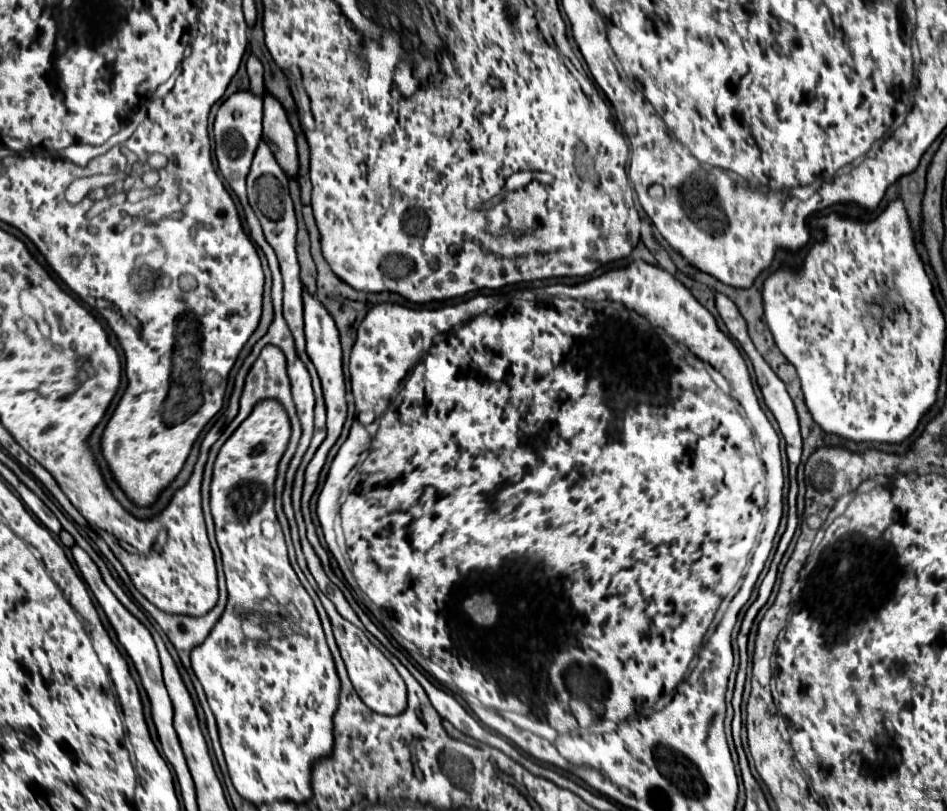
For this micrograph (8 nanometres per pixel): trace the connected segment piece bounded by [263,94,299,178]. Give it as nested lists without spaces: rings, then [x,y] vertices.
[[[265,94],[263,98],[265,98],[263,140],[273,150],[273,156],[277,158],[277,164],[281,166],[281,170],[285,170],[289,178],[297,178],[299,174],[297,144],[295,144],[295,134],[285,116],[285,110],[269,94]]]

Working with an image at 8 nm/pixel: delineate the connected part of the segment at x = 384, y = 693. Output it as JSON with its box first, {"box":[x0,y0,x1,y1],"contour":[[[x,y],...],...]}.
{"box":[319,592,407,716],"contour":[[[319,592],[319,600],[323,602],[323,608],[331,620],[331,628],[333,628],[333,636],[337,642],[337,648],[341,652],[341,658],[345,662],[347,674],[351,678],[351,684],[355,688],[355,692],[359,694],[359,698],[365,702],[365,706],[369,706],[373,712],[377,714],[387,714],[387,716],[397,716],[405,710],[407,706],[407,690],[405,690],[405,682],[401,680],[401,676],[397,674],[395,666],[383,656],[381,650],[377,650],[367,636],[355,628],[351,622],[347,622],[345,618],[341,618],[341,614],[335,610],[335,606],[329,602],[329,598]]]}

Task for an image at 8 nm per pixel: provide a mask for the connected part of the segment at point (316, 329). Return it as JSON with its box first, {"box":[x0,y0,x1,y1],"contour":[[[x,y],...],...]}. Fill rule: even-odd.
{"box":[301,290,347,520],"contour":[[[303,290],[303,304],[305,304],[305,338],[307,338],[307,354],[311,358],[311,362],[317,368],[317,374],[321,378],[321,386],[323,386],[323,398],[325,398],[325,406],[327,406],[327,438],[323,440],[323,444],[317,448],[313,460],[309,462],[307,470],[305,470],[305,486],[303,486],[303,498],[301,498],[301,510],[303,510],[303,518],[311,520],[309,516],[309,500],[317,488],[319,482],[319,474],[321,468],[325,464],[327,452],[331,450],[331,446],[337,442],[345,418],[347,418],[347,400],[345,400],[345,380],[343,380],[343,370],[341,370],[341,344],[339,344],[339,332],[337,326],[333,322],[333,318],[329,316],[329,312],[323,308],[323,304],[307,294]]]}

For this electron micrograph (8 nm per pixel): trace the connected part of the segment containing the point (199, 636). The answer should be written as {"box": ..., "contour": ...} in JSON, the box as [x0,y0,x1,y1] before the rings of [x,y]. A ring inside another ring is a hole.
{"box":[117,566,225,676],"contour":[[[123,566],[117,568],[117,574],[119,578],[123,580],[123,584],[129,588],[131,596],[155,618],[155,622],[161,626],[161,630],[167,634],[167,638],[171,640],[171,644],[175,646],[185,670],[189,672],[189,676],[193,676],[193,670],[191,670],[191,664],[189,664],[189,654],[195,646],[203,644],[203,640],[209,636],[211,628],[215,626],[215,622],[221,618],[223,614],[223,608],[225,608],[225,598],[219,598],[217,606],[205,614],[205,616],[199,616],[199,618],[193,618],[193,616],[175,616],[175,614],[165,614],[163,610],[157,610],[157,606],[153,606],[149,600],[145,600],[145,596],[131,584],[127,572],[123,570]]]}

